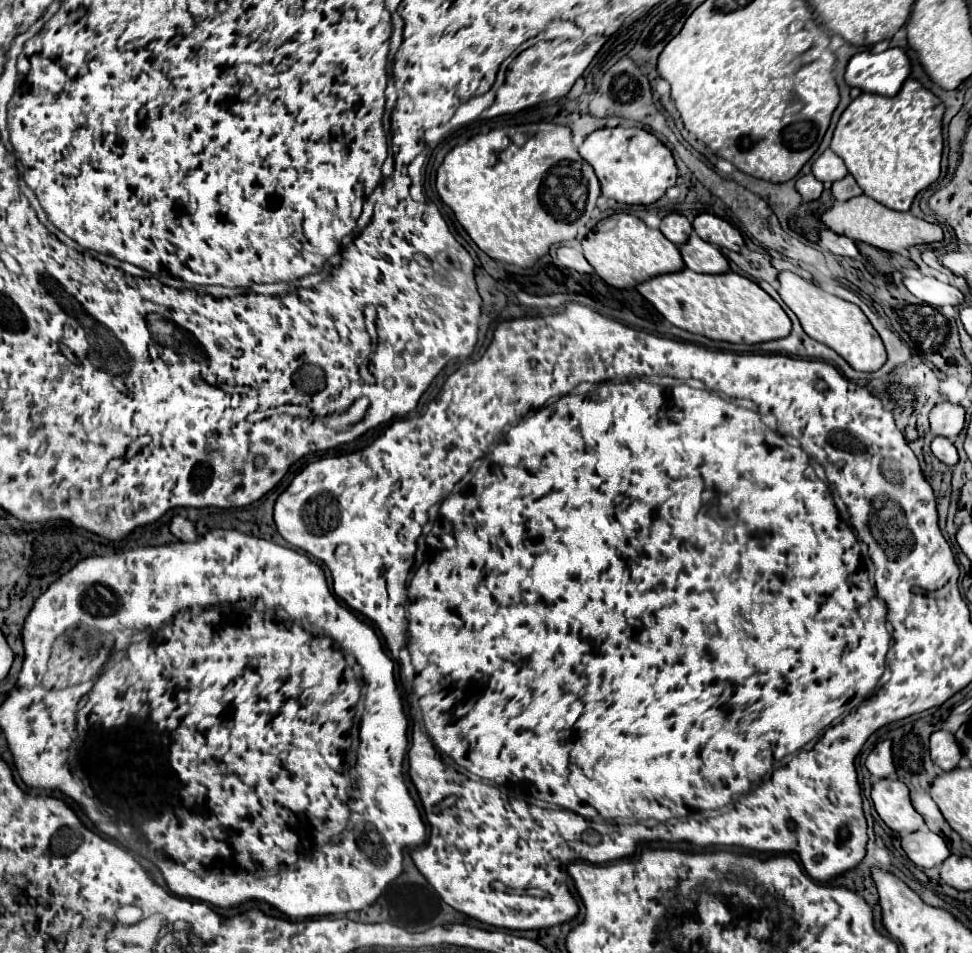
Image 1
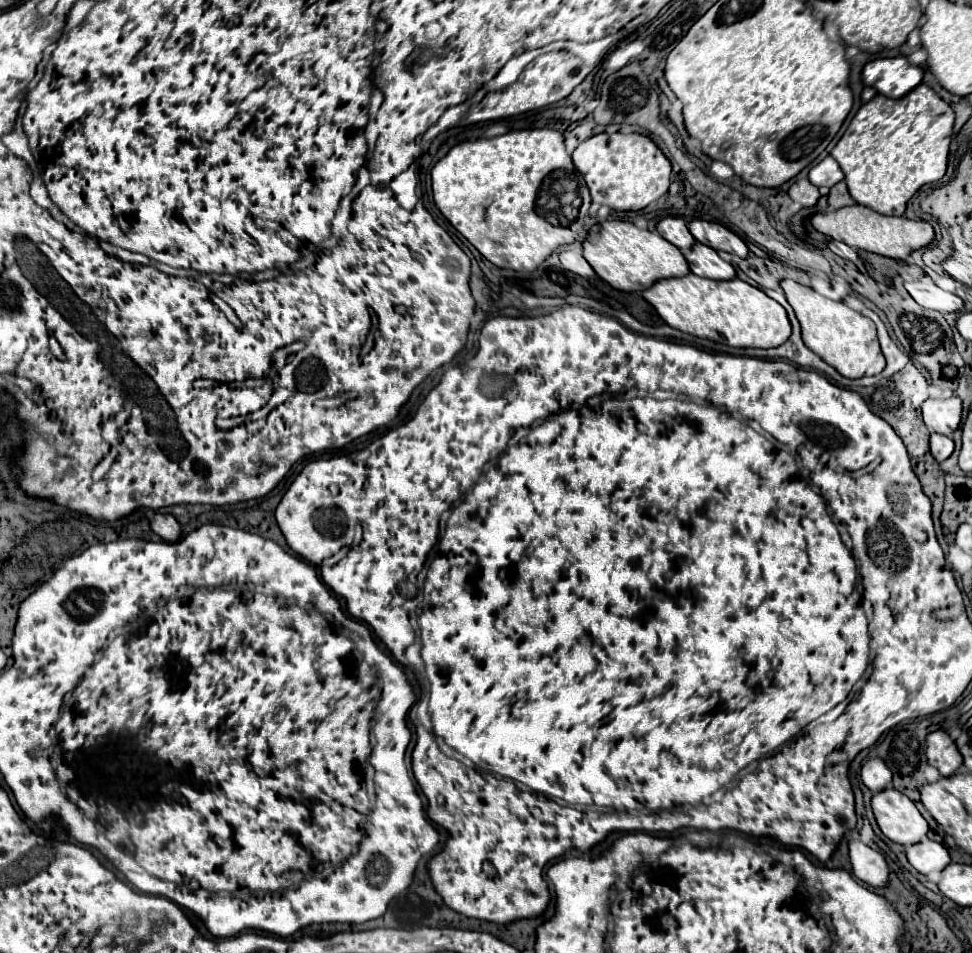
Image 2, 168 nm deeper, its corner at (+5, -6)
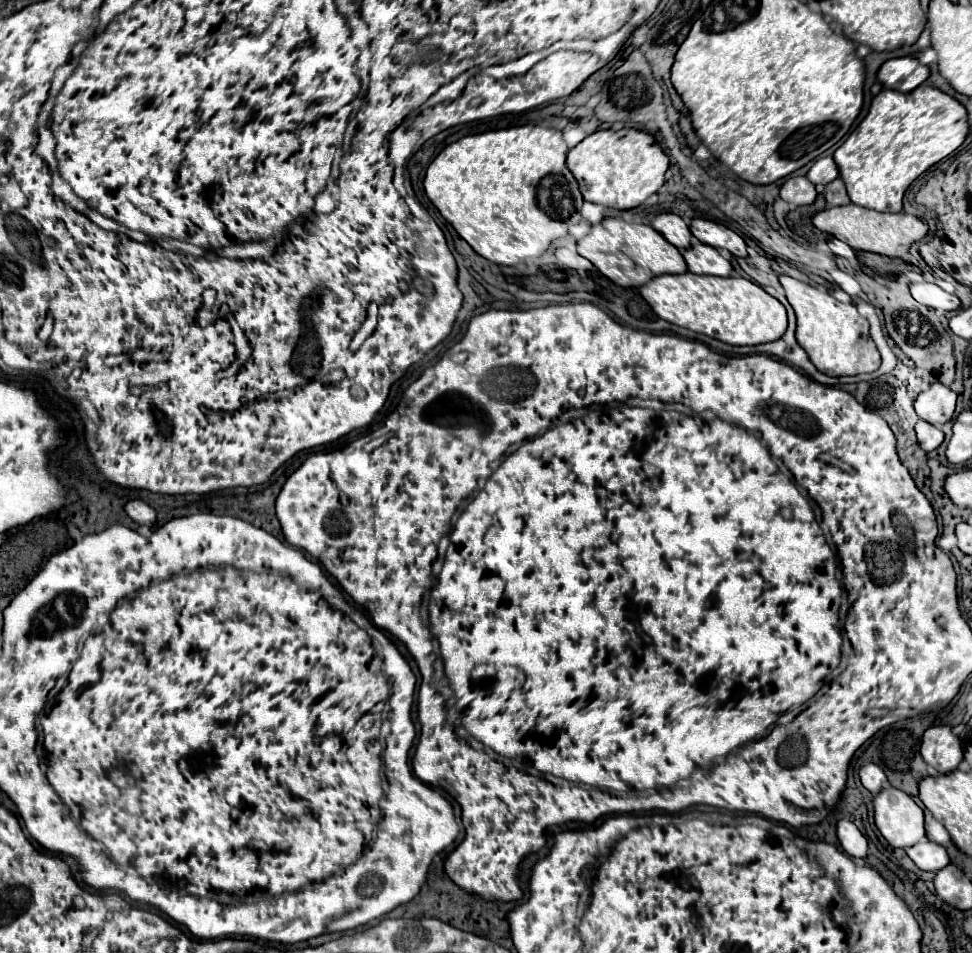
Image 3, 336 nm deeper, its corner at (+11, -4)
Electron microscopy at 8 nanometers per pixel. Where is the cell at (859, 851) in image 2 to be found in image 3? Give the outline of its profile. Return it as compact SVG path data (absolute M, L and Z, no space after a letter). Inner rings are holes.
M840 820L836 824L836 836L842 844L842 848L854 856L854 858L864 858L868 852L868 844L866 838L862 836L862 832L850 822L850 820Z

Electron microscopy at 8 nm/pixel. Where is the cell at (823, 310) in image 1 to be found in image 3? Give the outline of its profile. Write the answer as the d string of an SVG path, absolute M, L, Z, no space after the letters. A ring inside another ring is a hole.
M780 276L780 284L786 290L786 298L796 312L798 328L796 340L804 346L812 364L828 376L854 376L864 372L876 372L880 368L880 352L870 338L868 320L862 318L854 304L842 304L828 292L820 292L810 284Z

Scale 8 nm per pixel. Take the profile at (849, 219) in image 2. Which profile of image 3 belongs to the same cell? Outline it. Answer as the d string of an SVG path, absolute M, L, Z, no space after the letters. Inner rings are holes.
M846 204L838 208L826 208L818 212L812 218L814 226L826 234L832 234L834 238L846 242L854 250L866 250L866 252L876 252L884 256L894 256L900 258L908 252L912 242L918 242L926 236L928 224L916 216L910 214L884 214L884 212L874 212L868 208L860 208L856 204Z

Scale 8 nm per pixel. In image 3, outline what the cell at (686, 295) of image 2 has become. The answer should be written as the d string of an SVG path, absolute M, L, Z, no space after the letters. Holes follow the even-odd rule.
M690 272L684 274L664 274L654 276L648 284L640 288L644 300L656 310L660 318L676 326L688 328L692 332L706 334L710 338L722 340L732 346L750 346L778 340L788 322L786 308L758 284L742 276L696 276Z

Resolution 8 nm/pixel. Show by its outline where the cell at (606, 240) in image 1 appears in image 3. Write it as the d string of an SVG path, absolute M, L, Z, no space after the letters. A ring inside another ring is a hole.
M604 218L590 228L590 234L578 240L578 254L590 260L606 278L620 286L639 287L651 277L660 274L682 274L686 262L676 246L672 246L652 226L628 224L620 218ZM634 268L634 270L632 270Z

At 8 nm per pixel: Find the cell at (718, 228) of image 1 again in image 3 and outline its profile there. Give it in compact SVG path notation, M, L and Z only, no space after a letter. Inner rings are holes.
M694 218L690 222L690 232L704 244L714 246L714 248L726 248L730 250L736 258L744 258L746 254L746 242L742 240L740 234L736 234L734 230L726 228L724 224L718 224L714 220L706 220L706 218Z

